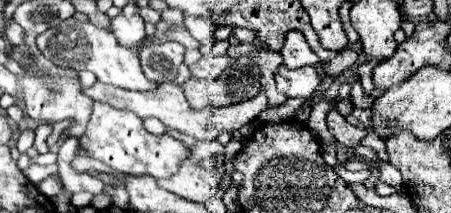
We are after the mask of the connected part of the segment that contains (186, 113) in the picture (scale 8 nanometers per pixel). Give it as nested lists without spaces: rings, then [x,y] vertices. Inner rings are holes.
[[[97,82],[95,86],[91,88],[85,88],[83,90],[91,100],[99,100],[99,102],[107,102],[119,110],[131,110],[135,112],[137,116],[141,118],[147,118],[147,116],[155,116],[159,118],[167,128],[177,128],[179,132],[185,132],[189,136],[195,136],[199,140],[213,140],[217,138],[219,134],[223,132],[235,132],[239,130],[241,126],[253,122],[261,110],[269,108],[267,104],[267,96],[265,96],[265,90],[261,88],[261,92],[251,98],[251,100],[245,100],[245,102],[239,102],[239,104],[231,104],[231,106],[223,106],[223,108],[203,108],[203,110],[193,110],[181,90],[179,84],[175,82],[165,82],[161,84],[155,92],[131,92],[131,90],[123,90],[123,88],[111,88],[109,84],[103,84],[103,82]]]

